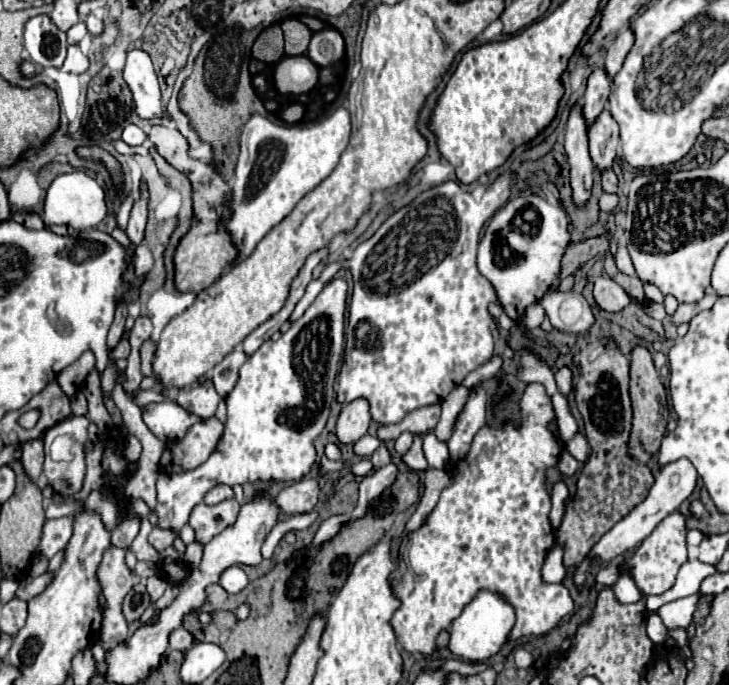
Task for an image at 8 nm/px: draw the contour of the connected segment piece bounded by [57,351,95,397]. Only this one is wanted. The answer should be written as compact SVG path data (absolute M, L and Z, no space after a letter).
M85 351L73 365L69 365L67 369L63 369L63 373L59 373L57 381L63 387L63 391L69 397L73 397L93 367L95 367L95 355L91 351Z

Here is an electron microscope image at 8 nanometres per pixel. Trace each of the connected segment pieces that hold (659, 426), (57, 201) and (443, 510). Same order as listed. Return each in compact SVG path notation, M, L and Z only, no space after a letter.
M635 345L631 351L631 383L629 383L629 395L631 395L631 407L633 407L633 429L629 437L629 455L635 459L635 455L653 455L657 453L661 439L667 431L667 393L663 383L659 381L659 373L653 365L651 353L643 345Z
M73 171L73 173L65 173L65 175L55 177L55 181L49 185L45 201L43 201L43 215L41 217L43 217L45 227L69 225L69 227L81 231L81 229L97 227L105 219L105 215L107 215L107 201L105 201L103 187L89 173Z
M531 383L527 387L527 391L523 393L523 397L521 397L521 427L513 427L511 423L507 423L503 429L497 429L497 431L493 427L489 427L489 425L481 427L479 433L473 439L473 445L471 445L471 451L467 453L467 457L463 461L459 461L459 463L449 463L447 465L447 471L451 473L453 483L447 489L443 489L443 493L439 497L439 503L433 509L431 517L427 517L423 529L415 531L415 533L409 533L409 537L405 537L405 563L407 563L407 571L401 577L401 547L399 547L399 567L393 573L393 587L395 587L395 595L401 601L401 607L395 611L395 615L391 619L391 625L393 625L395 635L397 635L397 639L399 639L399 643L403 645L405 651L409 651L409 653L421 653L421 655L433 655L433 653L437 653L439 651L439 647L435 643L437 641L437 635L441 631L447 631L451 627L453 619L461 615L463 607L469 601L473 601L473 597L479 591L483 591L483 589L501 595L515 609L515 625L513 625L513 629L509 633L509 639L521 639L521 637L527 637L527 635L545 635L551 629L555 629L563 617L574 613L574 602L571 599L569 589L565 585L547 585L541 579L541 567L543 567L543 561L547 557L547 551L551 551L553 545L555 545L555 533L553 533L551 523L549 523L551 495L549 495L549 491L545 487L545 469L557 465L557 459L559 459L559 455L563 451L563 443L559 445L559 439L547 429L547 425L549 425L549 421L553 417L555 417L555 411L553 411L553 405L551 405L551 401L549 401L549 397L545 393L545 387L539 385L539 383Z

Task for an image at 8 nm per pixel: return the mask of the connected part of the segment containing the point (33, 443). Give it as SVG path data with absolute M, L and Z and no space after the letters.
M31 439L31 441L23 443L21 463L25 467L25 473L33 481L39 481L39 475L43 471L43 441L41 439Z

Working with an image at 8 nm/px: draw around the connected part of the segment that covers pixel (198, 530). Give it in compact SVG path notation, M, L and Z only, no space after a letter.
M225 499L213 507L199 503L191 511L189 525L195 531L195 541L201 545L207 545L215 535L219 535L223 529L233 525L239 515L239 503L235 499Z

